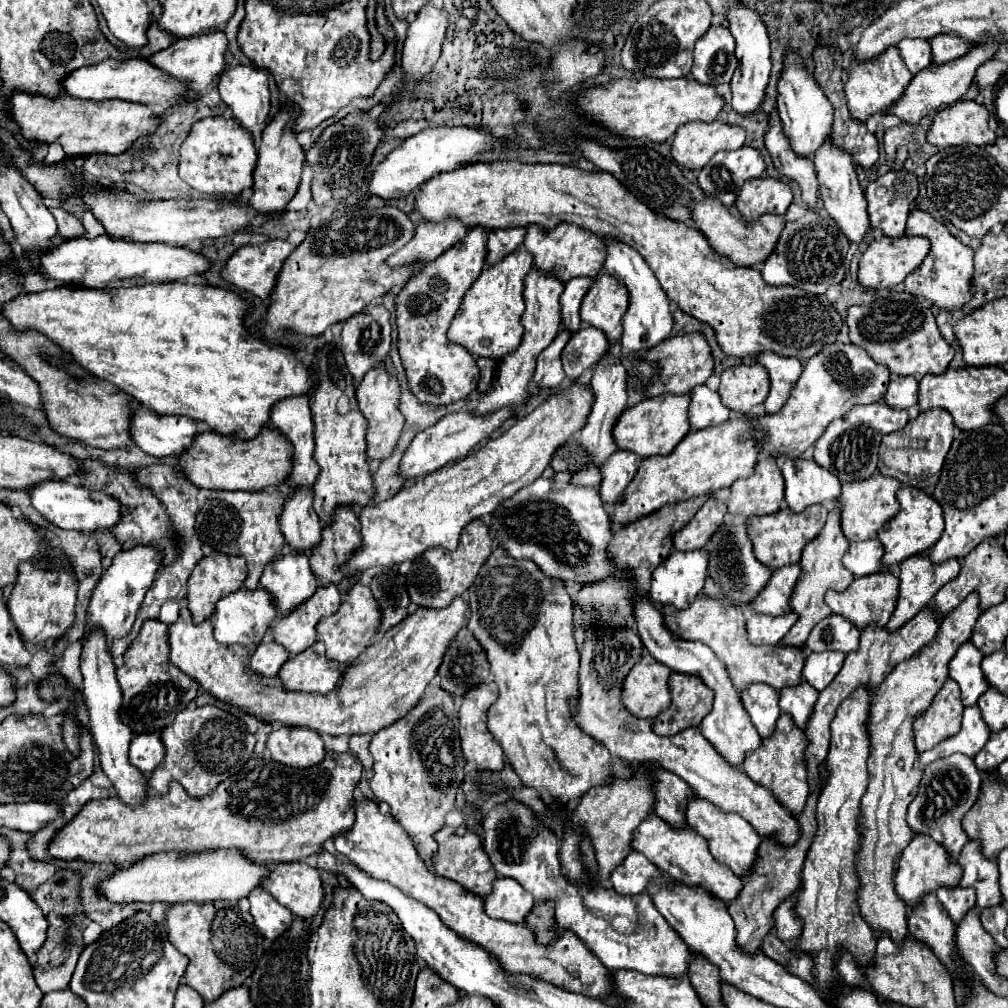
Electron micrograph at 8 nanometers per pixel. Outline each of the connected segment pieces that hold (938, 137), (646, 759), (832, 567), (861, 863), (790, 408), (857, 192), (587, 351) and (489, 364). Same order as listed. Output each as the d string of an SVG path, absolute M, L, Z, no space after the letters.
M956 102L948 108L938 110L932 128L928 132L928 142L946 146L986 146L996 140L996 134L988 128L988 110L978 102Z
M626 628L620 632L592 632L586 636L584 644L580 646L580 702L578 708L574 712L574 720L580 724L580 728L584 728L586 734L590 734L592 738L600 740L612 754L612 758L622 758L630 764L656 764L664 770L674 772L676 776L680 776L682 780L686 780L690 784L690 788L710 800L712 804L716 804L720 810L724 812L736 812L740 814L746 822L752 824L752 828L760 834L760 836L776 836L782 844L790 846L798 840L798 824L794 820L794 816L790 812L786 812L786 808L774 798L774 794L768 788L762 788L760 784L756 784L752 778L748 778L740 768L732 768L732 764L728 764L714 748L712 744L708 744L708 740L704 740L700 728L686 728L684 732L678 732L674 736L656 736L652 732L652 720L640 720L632 714L628 714L624 710L624 706L620 704L620 694L622 694L622 680L628 674L628 668L632 668L640 658L642 658L642 642L640 638L634 634L634 630Z
M832 508L828 512L828 522L826 526L822 528L822 532L810 542L806 544L804 552L802 552L802 560L800 560L800 568L802 568L802 574L800 574L800 580L796 582L796 588L792 590L792 600L790 600L790 608L792 612L798 614L798 622L790 628L788 636L784 636L784 640L780 640L778 646L796 646L796 648L804 648L806 646L806 638L810 634L810 630L820 622L824 620L826 616L832 614L832 610L826 606L824 602L824 594L828 590L836 590L836 592L844 592L850 582L854 580L852 572L848 572L844 566L842 566L842 556L844 552L848 550L848 540L846 536L842 534L842 528L840 528L840 512L836 508Z
M970 594L960 608L952 610L952 614L944 616L940 622L938 634L932 644L926 644L916 656L900 662L886 680L876 688L870 702L870 718L868 718L868 734L870 734L870 756L868 756L868 790L862 796L860 804L860 850L856 852L856 874L860 880L858 890L858 906L866 924L876 932L888 932L896 944L902 944L908 936L906 928L906 912L908 906L896 896L894 886L894 864L904 846L912 840L914 832L906 822L906 808L916 796L916 788L922 778L922 766L918 760L918 752L914 748L914 732L912 724L916 716L924 714L932 704L936 692L948 678L948 662L956 654L956 650L970 640L974 624L980 616L978 596Z
M842 342L828 344L820 354L804 362L804 370L780 412L756 416L756 426L750 428L742 440L756 440L760 444L760 452L768 458L786 454L796 460L806 452L806 448L816 444L832 420L844 418L854 406L880 402L888 388L888 378L888 368L876 364L864 348Z
M826 140L820 146L820 152L816 152L816 156L812 156L812 162L816 166L818 184L820 184L818 194L824 200L826 212L836 220L836 224L840 226L840 230L846 234L846 238L850 242L860 242L868 232L868 212L866 212L864 192L856 178L852 156L848 156L848 152L840 152L840 148L836 148L832 144L832 140Z
M592 326L582 328L570 338L566 348L562 350L564 372L572 378L582 376L584 370L598 364L598 360L608 352L608 348L610 348L610 342L604 336L604 332Z
M478 358L478 368L480 368L480 382L478 382L478 392L488 392L490 386L492 386L492 380L494 380L494 374L496 374L496 368L498 368L498 362L496 360L490 360L490 358Z

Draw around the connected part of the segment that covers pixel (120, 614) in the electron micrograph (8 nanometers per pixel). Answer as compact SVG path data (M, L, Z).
M140 544L130 550L118 552L112 560L112 566L104 572L104 576L100 578L100 582L94 590L94 596L88 606L86 626L104 630L110 640L124 638L134 624L136 612L138 612L148 588L152 586L156 574L162 568L162 558L164 558L164 554L160 552L160 548L148 546L148 544Z

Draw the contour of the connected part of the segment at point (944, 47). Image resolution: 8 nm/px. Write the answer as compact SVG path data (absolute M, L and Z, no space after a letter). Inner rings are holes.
M936 36L930 40L930 46L932 46L932 60L936 64L946 64L950 60L956 60L970 50L970 46L956 36Z

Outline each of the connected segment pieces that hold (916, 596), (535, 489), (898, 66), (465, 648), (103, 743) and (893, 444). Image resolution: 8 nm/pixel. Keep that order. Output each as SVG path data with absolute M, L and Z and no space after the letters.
M912 556L910 560L904 560L900 564L900 596L898 596L898 606L892 614L892 620L886 624L886 630L894 632L898 628L902 628L902 624L906 624L908 620L912 620L922 608L926 608L934 594L948 584L950 580L956 578L956 574L960 572L960 562L958 560L946 560L942 564L932 564L926 556Z
M544 476L518 490L492 512L494 540L510 558L532 560L544 576L582 584L610 576L612 564L606 558L606 546L612 540L610 526L598 490Z
M896 46L884 50L880 56L868 62L852 62L846 78L844 78L844 92L848 98L850 114L862 122L866 122L872 114L884 114L890 104L894 104L912 80L912 72L908 72L906 64L900 60L900 50Z
M462 628L448 646L440 664L440 688L452 696L464 696L478 684L488 682L488 658L472 632Z
M92 632L88 640L82 640L82 656L80 656L80 670L84 676L84 702L90 714L90 732L94 736L94 742L100 750L100 762L104 774L114 782L116 794L122 802L136 806L140 800L144 800L148 792L146 778L128 762L128 746L132 740L130 728L120 720L118 710L122 704L122 690L116 680L116 666L112 660L112 654L108 650L108 640L100 636L100 632Z
M932 408L920 412L920 416L916 420L910 420L906 428L884 436L878 452L878 470L884 476L898 478L906 486L932 490L940 476L952 440L954 440L954 420L946 410Z

